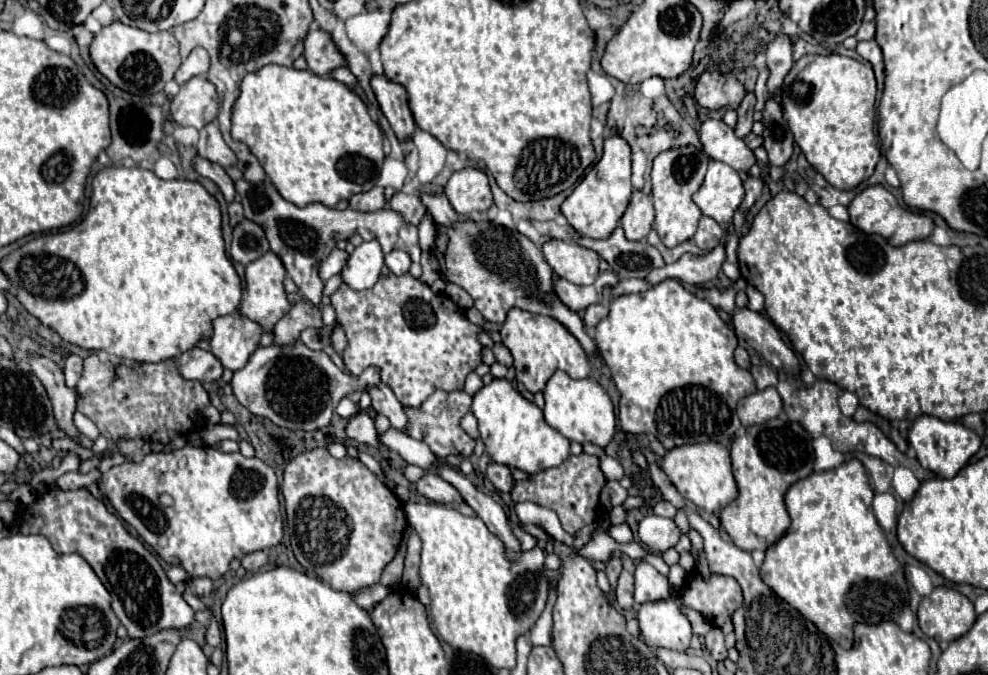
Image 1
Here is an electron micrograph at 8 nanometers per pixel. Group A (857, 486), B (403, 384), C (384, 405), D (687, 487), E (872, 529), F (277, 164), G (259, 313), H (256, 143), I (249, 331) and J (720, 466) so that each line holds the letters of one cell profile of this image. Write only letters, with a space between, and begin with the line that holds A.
A E
B
C
D J
F H
G
I

